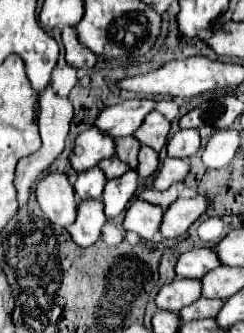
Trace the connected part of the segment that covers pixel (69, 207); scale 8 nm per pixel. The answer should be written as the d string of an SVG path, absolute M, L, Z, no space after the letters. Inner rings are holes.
M49 173L43 177L37 183L35 195L51 223L69 227L75 221L79 199L75 199L75 189L65 173Z

